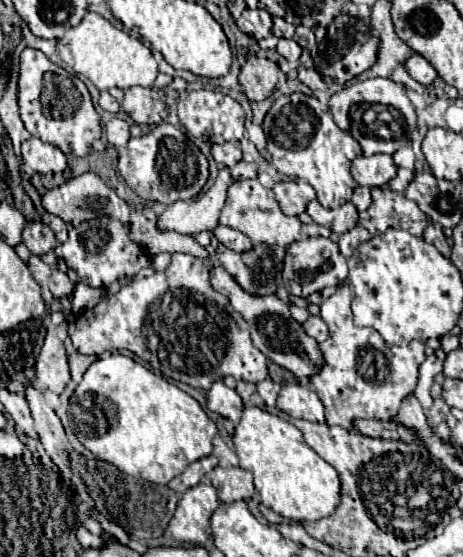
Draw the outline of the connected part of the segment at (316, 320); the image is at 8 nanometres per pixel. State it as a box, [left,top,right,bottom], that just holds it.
[302,315,328,343]

